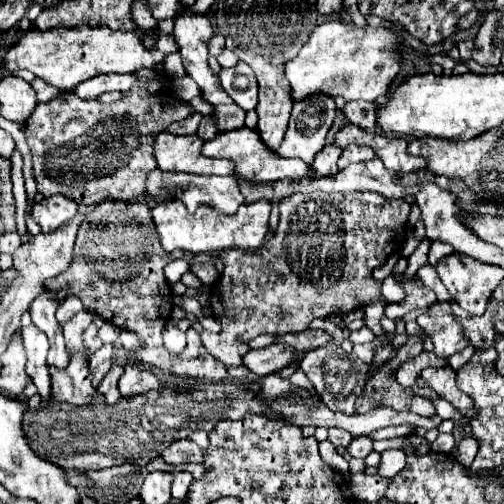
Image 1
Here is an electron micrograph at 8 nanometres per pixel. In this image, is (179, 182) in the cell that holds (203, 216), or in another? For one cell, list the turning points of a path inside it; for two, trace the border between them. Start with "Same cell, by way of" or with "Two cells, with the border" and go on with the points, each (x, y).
Two cells, with the border (160, 203), (179, 199), (191, 212), (194, 212), (199, 207), (199, 204), (204, 204), (216, 207), (217, 210), (223, 211), (225, 214), (231, 214)

